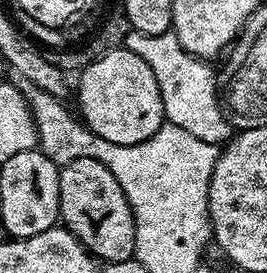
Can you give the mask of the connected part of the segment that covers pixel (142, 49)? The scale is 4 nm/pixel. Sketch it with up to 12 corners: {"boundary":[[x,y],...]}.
{"boundary":[[173,31],[124,46],[156,74],[169,123],[209,144],[231,135],[211,65]]}

